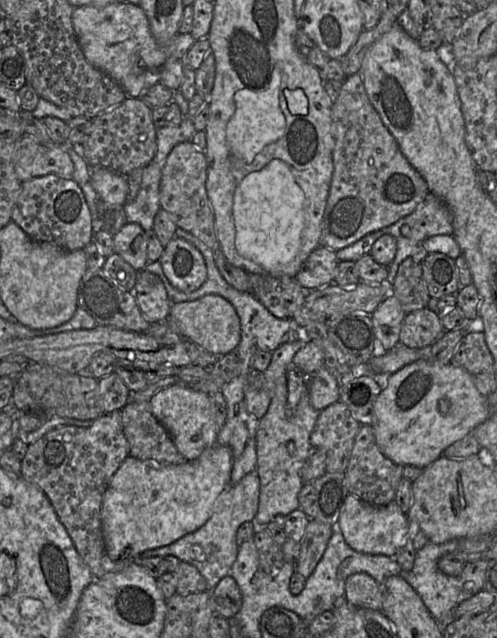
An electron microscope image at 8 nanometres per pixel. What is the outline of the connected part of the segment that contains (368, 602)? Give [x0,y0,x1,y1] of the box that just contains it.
[345,573,384,610]

